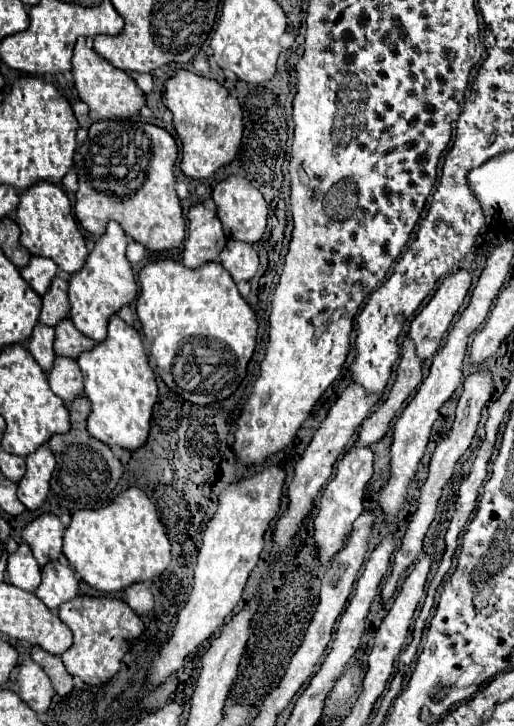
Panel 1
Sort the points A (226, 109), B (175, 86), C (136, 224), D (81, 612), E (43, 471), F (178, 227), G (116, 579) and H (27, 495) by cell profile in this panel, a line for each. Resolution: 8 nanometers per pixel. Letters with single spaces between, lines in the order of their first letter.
A B
C F
D
E H
G

